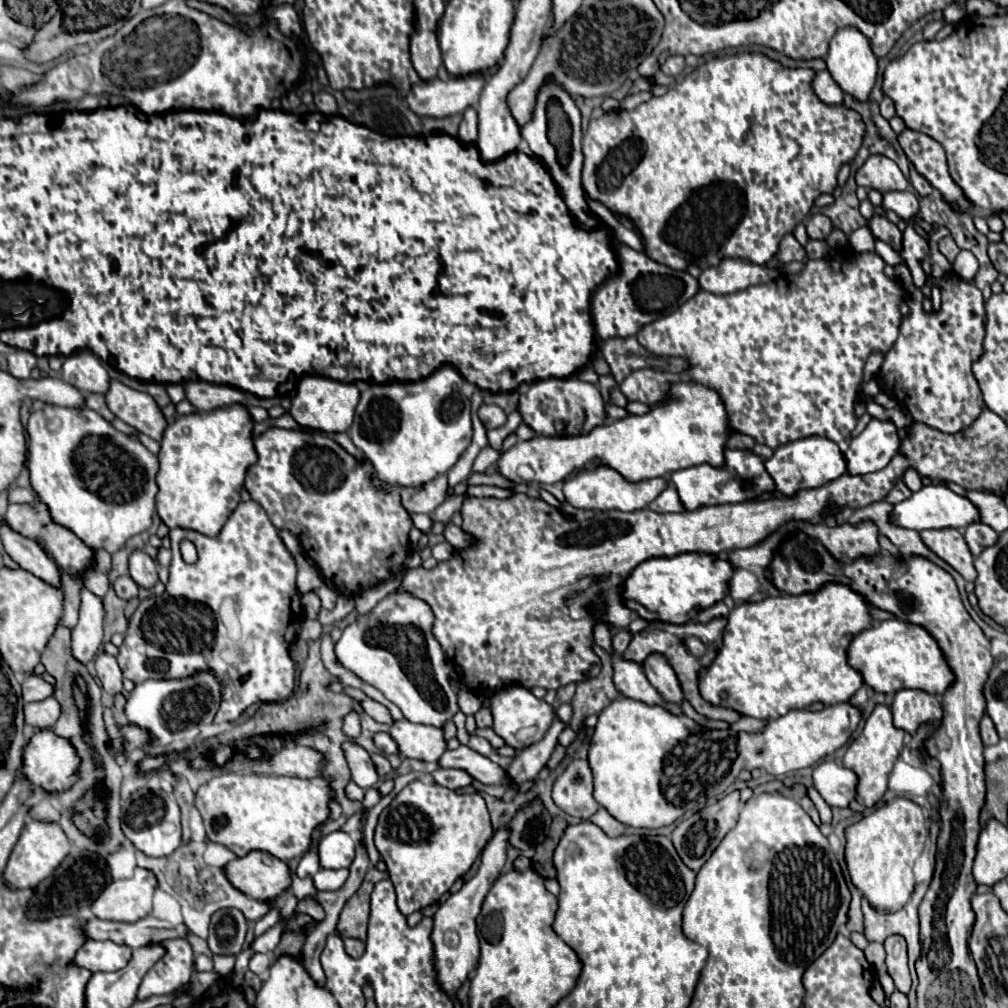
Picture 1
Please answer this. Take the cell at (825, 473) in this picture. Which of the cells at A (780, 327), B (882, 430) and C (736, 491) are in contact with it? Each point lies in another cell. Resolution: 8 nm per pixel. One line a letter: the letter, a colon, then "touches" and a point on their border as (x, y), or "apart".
A: touches (808, 437)
B: touches (844, 461)
C: touches (768, 475)

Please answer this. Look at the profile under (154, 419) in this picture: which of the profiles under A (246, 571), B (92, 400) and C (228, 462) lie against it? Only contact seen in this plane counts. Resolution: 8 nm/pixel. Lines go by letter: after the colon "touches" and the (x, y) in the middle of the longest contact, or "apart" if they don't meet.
A: apart
B: touches (108, 407)
C: touches (164, 431)

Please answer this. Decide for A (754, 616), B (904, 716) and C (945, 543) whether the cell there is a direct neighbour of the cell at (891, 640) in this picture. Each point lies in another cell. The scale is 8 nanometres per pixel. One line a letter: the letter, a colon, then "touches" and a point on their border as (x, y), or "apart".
A: touches (847, 653)
B: touches (916, 688)
C: apart

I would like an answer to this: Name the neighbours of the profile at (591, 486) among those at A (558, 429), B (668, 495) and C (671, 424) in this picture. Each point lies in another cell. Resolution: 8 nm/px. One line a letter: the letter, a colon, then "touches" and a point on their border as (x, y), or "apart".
A: apart
B: touches (658, 495)
C: touches (617, 473)

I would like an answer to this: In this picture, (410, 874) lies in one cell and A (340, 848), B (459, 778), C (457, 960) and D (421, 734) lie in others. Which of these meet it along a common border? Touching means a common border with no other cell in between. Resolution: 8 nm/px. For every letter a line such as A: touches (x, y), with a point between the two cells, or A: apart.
A: apart
B: touches (447, 787)
C: touches (487, 842)
D: apart

